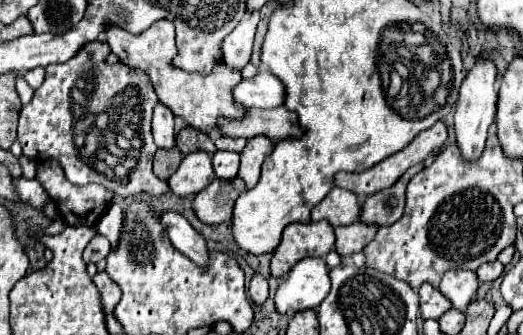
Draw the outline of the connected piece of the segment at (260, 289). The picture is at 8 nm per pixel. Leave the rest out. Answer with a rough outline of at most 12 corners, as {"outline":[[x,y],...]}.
{"outline":[[253,275],[249,295],[253,303],[263,305],[267,299],[267,281]]}

